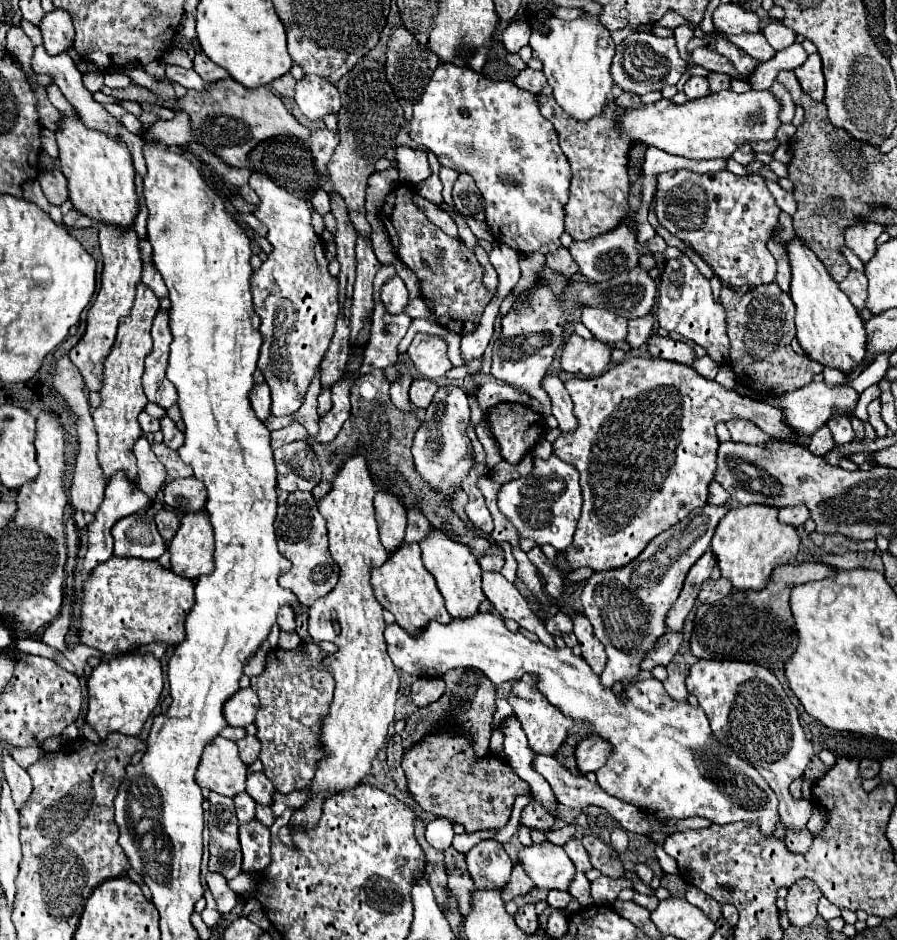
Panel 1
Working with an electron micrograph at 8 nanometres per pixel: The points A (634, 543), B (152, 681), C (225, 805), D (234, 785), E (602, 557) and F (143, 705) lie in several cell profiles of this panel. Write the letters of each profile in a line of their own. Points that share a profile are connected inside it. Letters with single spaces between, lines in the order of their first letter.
A E
B F
C
D

